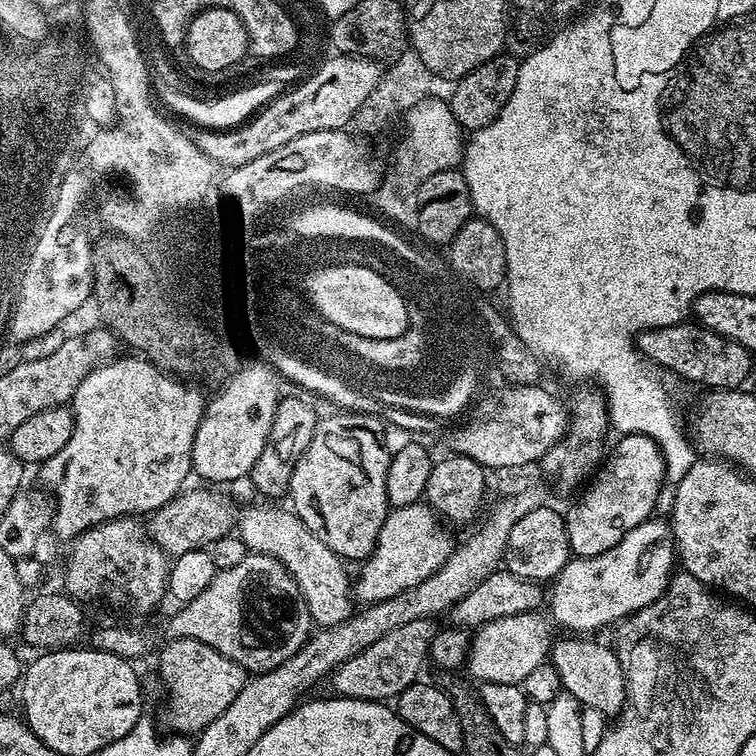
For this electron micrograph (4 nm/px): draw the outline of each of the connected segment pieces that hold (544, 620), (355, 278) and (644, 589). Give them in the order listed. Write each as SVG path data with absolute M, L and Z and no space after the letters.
M539 611L514 614L484 624L481 628L475 629L471 637L466 665L466 672L469 672L467 675L473 681L485 684L502 682L523 685L526 674L530 674L534 666L545 663L552 650L552 631L554 628L549 617Z
M342 268L319 272L308 282L315 302L343 330L351 330L355 337L365 336L393 342L408 330L407 307L401 307L396 293L381 283L372 273L356 268Z
M656 519L643 520L641 524L634 526L634 530L630 530L630 534L622 538L622 542L618 542L618 546L610 546L610 550L602 554L569 559L568 565L551 581L552 597L549 600L547 597L546 600L546 612L553 625L561 624L562 627L569 628L567 631L572 634L592 634L590 632L595 628L604 628L607 624L615 625L624 617L650 606L667 592L678 557L670 539L669 521Z

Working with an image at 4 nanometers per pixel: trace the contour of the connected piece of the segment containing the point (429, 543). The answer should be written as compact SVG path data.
M427 503L392 508L378 534L376 549L359 565L360 577L354 580L355 599L364 606L376 604L430 578L450 558L454 547L451 534L443 526Z

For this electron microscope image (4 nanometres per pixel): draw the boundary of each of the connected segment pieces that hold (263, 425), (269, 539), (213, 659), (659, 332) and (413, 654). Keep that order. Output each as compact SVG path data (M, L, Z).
M245 363L223 382L220 388L222 390L217 396L207 401L192 447L192 472L204 479L201 481L240 480L251 473L254 462L258 462L258 454L262 454L262 446L266 446L266 438L276 417L276 407L282 399L282 391L276 385L276 380L278 381L277 373L267 363Z
M240 508L235 531L249 553L273 556L291 574L306 602L313 625L336 628L354 611L354 600L350 595L350 576L348 580L348 572L344 569L345 561L338 554L334 554L334 550L330 550L326 542L318 539L297 518L295 512L284 508Z
M185 636L167 642L160 652L160 680L168 691L164 700L164 724L172 734L198 734L238 698L242 686L250 679L249 673L238 662L206 646L206 642Z
M695 322L648 328L635 337L634 348L645 361L651 362L657 369L665 368L692 384L705 384L705 389L708 390L739 389L743 385L740 383L751 374L754 360L753 353L738 342L727 340L725 336L719 336Z
M431 619L410 622L406 626L398 626L398 630L390 630L390 634L382 634L374 646L366 646L354 658L340 665L331 673L332 688L337 697L354 700L374 700L388 702L417 683L420 667L428 660L428 644L434 635Z

